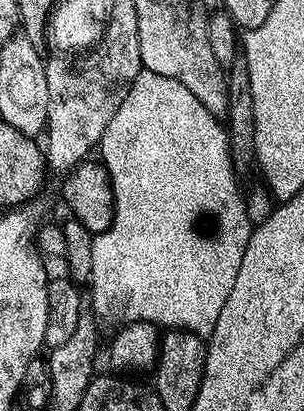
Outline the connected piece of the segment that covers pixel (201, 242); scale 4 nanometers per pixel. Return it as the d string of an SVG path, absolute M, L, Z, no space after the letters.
M145 71L139 73L124 103L120 103L116 115L112 115L102 136L100 161L106 168L111 181L111 191L114 192L114 218L106 231L93 234L88 305L99 322L111 321L114 327L127 322L146 321L166 331L185 329L198 337L208 339L216 327L216 319L220 319L220 311L224 311L224 303L228 303L232 286L236 283L236 271L240 271L240 262L244 259L244 247L248 247L252 222L246 214L243 190L238 190L239 178L234 172L234 164L230 158L230 138L226 136L223 122L213 117L208 107L204 107L204 103L200 103L200 99L196 99L196 95L192 95L192 91L184 87L184 83L174 85L175 81L176 79L168 79L168 75L156 75Z

